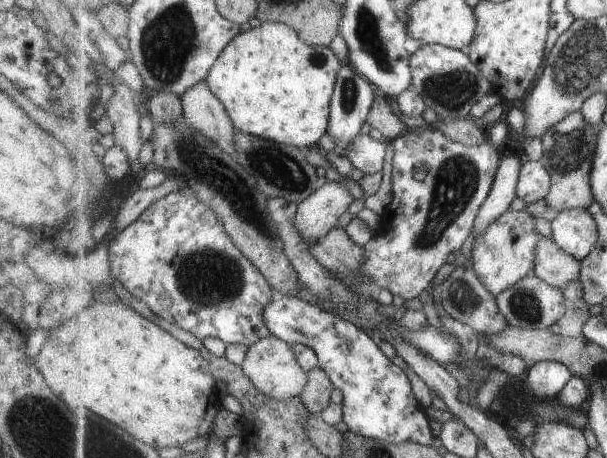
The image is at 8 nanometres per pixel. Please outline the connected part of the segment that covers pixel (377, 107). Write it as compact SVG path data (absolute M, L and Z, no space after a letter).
M381 93L378 94L376 101L374 101L368 123L371 128L381 132L387 143L392 143L409 130L400 121L400 117L392 111L388 98Z

